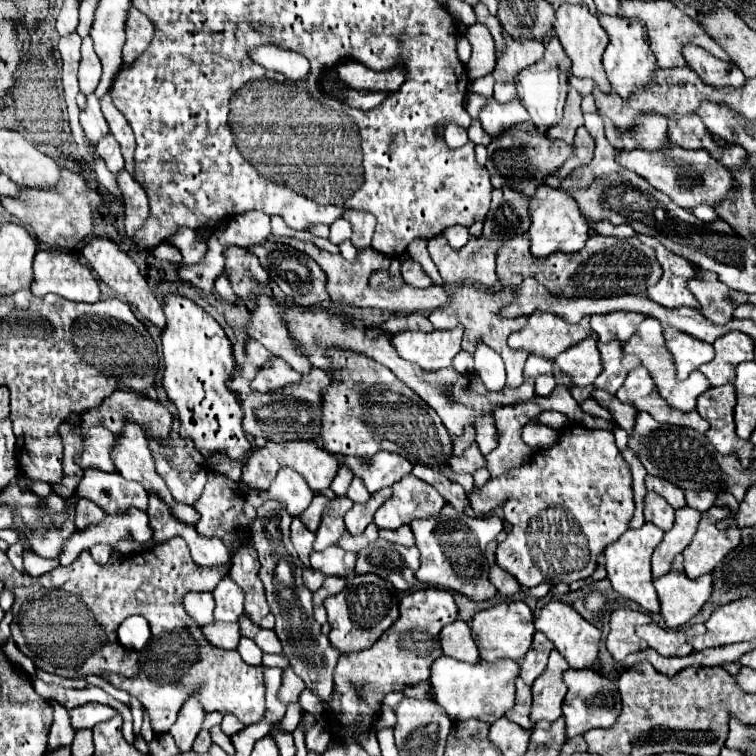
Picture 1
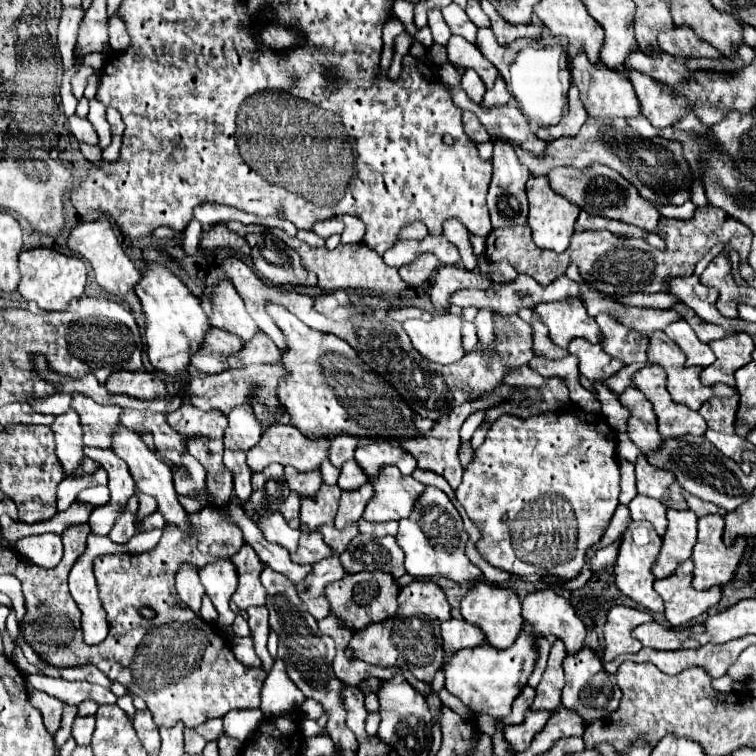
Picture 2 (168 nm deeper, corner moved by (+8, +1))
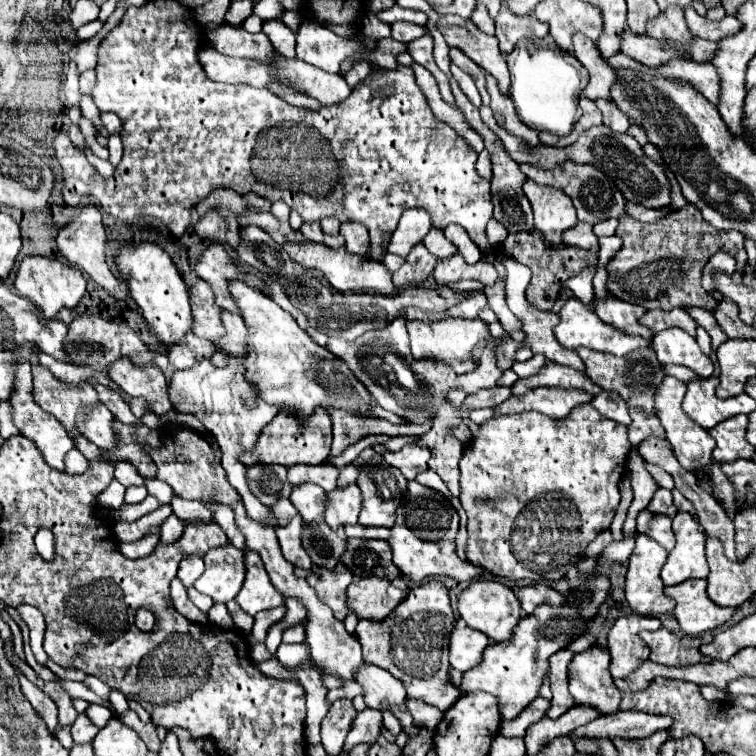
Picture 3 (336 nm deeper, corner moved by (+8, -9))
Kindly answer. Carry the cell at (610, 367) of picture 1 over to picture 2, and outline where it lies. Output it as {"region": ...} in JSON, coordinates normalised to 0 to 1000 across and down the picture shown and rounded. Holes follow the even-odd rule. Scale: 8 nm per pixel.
{"region":[[[792,415],[787,423],[798,437],[795,458],[803,463],[803,468],[824,476],[827,481],[856,479],[856,463],[858,463],[856,442],[827,434],[806,415]]]}

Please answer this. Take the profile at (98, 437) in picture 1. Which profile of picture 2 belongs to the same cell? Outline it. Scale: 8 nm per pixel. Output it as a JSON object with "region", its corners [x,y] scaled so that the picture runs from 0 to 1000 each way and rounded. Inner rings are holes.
{"region":[[[89,542],[86,548],[73,550],[70,561],[65,563],[73,577],[73,598],[86,619],[89,627],[104,616],[110,606],[110,571],[104,563],[104,550],[97,542]]]}

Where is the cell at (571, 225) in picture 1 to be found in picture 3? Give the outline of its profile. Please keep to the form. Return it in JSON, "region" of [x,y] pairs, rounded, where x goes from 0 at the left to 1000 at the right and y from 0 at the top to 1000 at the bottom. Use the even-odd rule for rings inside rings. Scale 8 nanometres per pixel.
{"region":[[[705,238],[692,243],[692,254],[708,283],[708,304],[718,310],[726,325],[739,325],[745,320],[745,307],[766,294],[755,262],[742,251],[716,246]]]}

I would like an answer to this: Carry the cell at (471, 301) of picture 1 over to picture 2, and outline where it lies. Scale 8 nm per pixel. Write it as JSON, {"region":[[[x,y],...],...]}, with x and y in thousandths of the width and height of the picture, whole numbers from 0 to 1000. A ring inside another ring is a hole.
{"region":[[[594,349],[594,352],[581,352],[578,362],[575,362],[575,373],[570,381],[570,399],[578,410],[591,410],[594,402],[594,392],[602,389],[604,384],[612,381],[647,381],[648,365],[642,368],[639,362],[623,360],[610,349]]]}

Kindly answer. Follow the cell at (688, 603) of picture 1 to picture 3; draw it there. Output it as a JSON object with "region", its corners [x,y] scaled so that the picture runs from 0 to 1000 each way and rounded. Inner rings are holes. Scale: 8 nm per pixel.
{"region":[[[906,767],[903,772],[880,778],[880,788],[888,788],[896,799],[890,810],[893,820],[911,841],[948,831],[970,815],[970,804],[956,804],[940,796],[933,778],[935,767]]]}

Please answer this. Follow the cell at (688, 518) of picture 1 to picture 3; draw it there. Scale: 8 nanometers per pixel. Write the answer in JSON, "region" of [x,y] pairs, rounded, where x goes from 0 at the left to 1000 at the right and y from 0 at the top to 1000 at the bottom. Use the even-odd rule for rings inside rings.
{"region":[[[896,677],[896,683],[890,685],[890,704],[893,704],[896,717],[893,717],[893,725],[885,730],[885,738],[874,754],[877,772],[893,775],[911,765],[935,765],[938,749],[933,743],[933,704],[925,698],[925,693],[909,677]]]}

